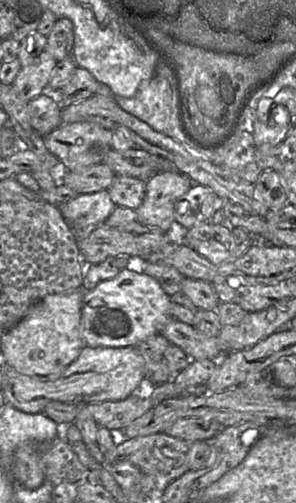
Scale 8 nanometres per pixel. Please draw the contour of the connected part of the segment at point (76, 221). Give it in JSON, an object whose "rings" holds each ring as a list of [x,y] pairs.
{"rings":[[[101,190],[79,194],[57,207],[79,241],[87,237],[93,228],[103,224],[116,205],[108,190]]]}

